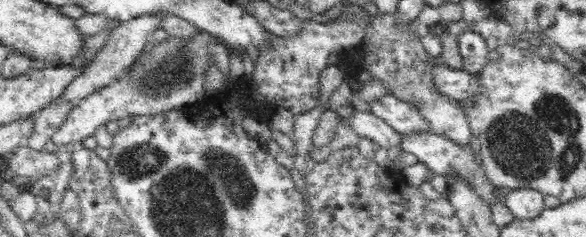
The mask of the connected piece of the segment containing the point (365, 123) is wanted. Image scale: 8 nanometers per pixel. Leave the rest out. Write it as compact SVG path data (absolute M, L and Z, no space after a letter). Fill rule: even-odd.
M355 110L347 121L359 136L372 139L376 146L385 150L391 150L391 148L401 150L405 136L373 112Z

